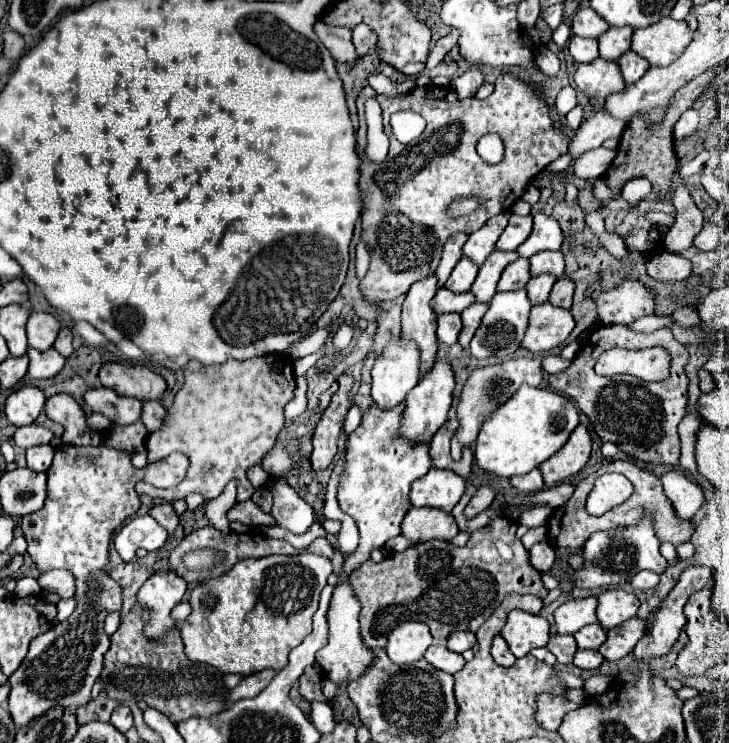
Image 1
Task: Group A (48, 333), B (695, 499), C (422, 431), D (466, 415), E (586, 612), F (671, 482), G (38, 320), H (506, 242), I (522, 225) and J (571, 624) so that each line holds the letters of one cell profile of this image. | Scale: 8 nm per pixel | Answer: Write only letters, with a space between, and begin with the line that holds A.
A G
B F
C
D
E J
H I

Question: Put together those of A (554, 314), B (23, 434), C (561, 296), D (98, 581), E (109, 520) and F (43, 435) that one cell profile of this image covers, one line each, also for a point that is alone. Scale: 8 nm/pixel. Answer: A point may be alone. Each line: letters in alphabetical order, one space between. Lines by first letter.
A
B F
C
D E

